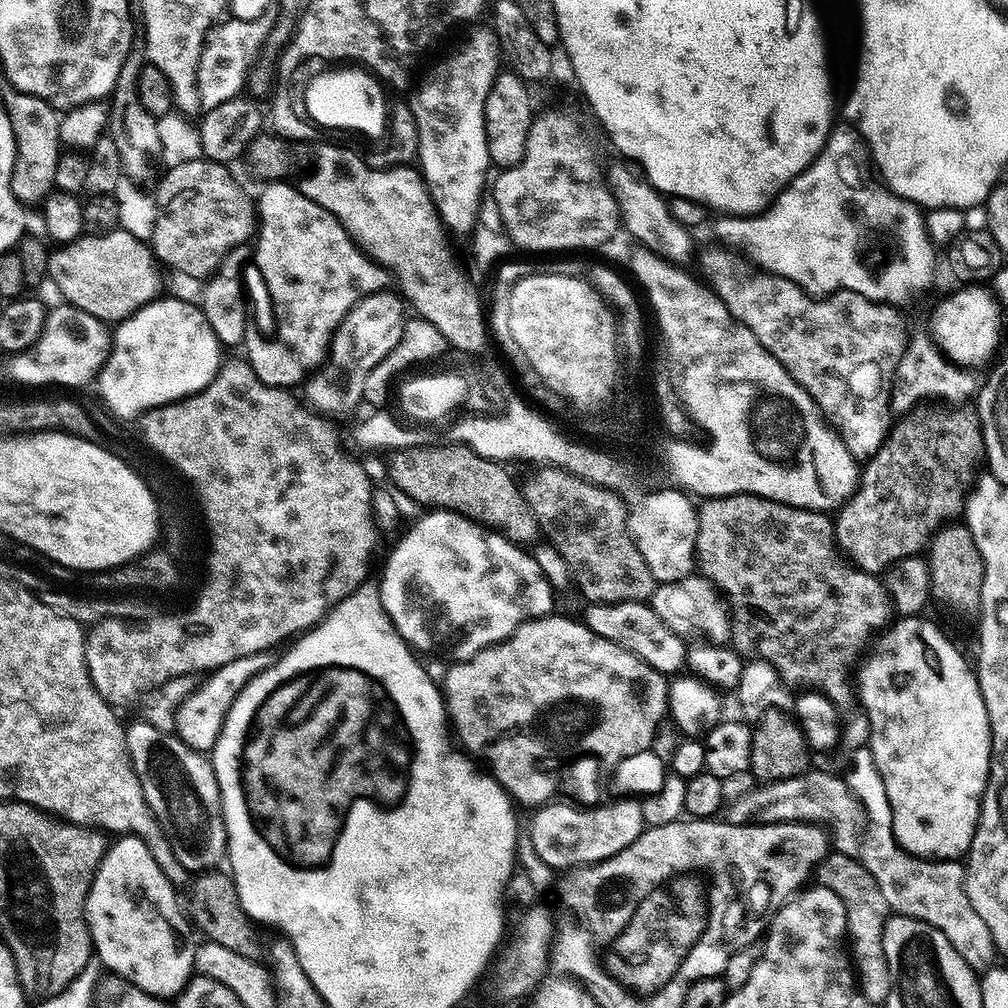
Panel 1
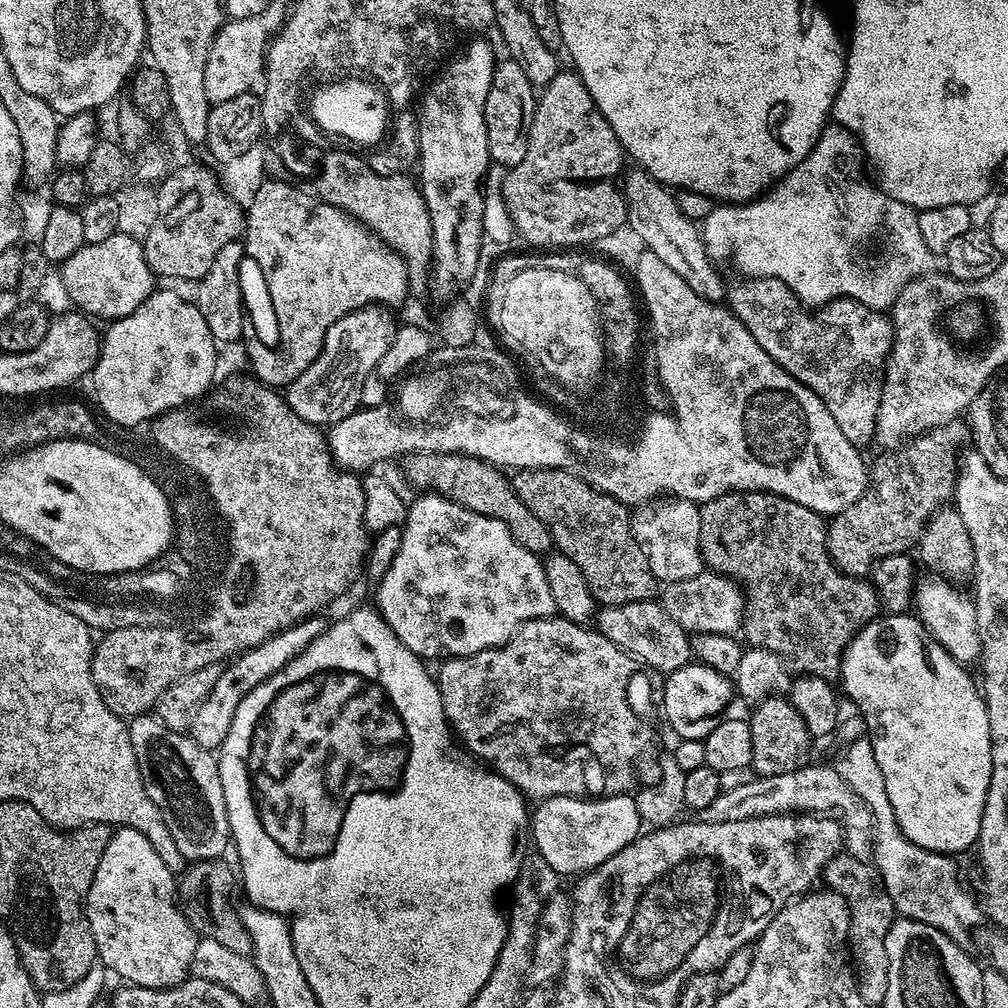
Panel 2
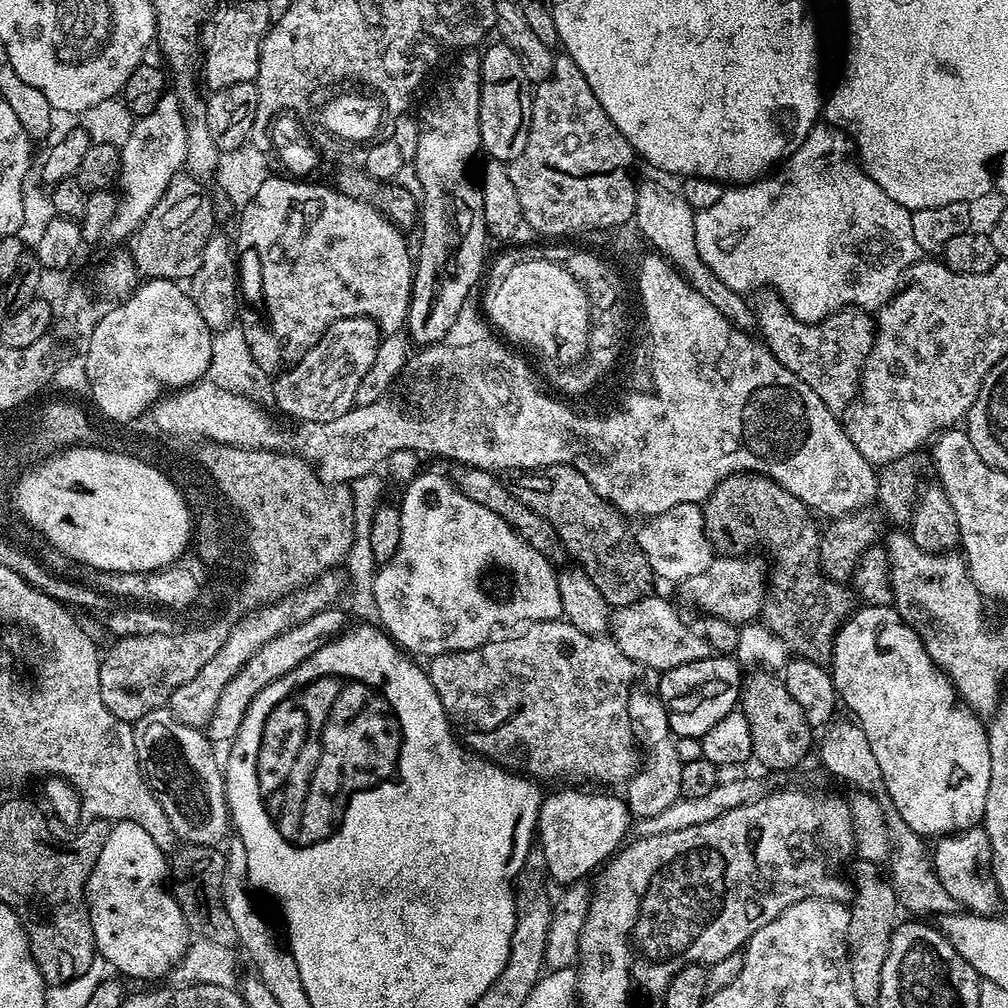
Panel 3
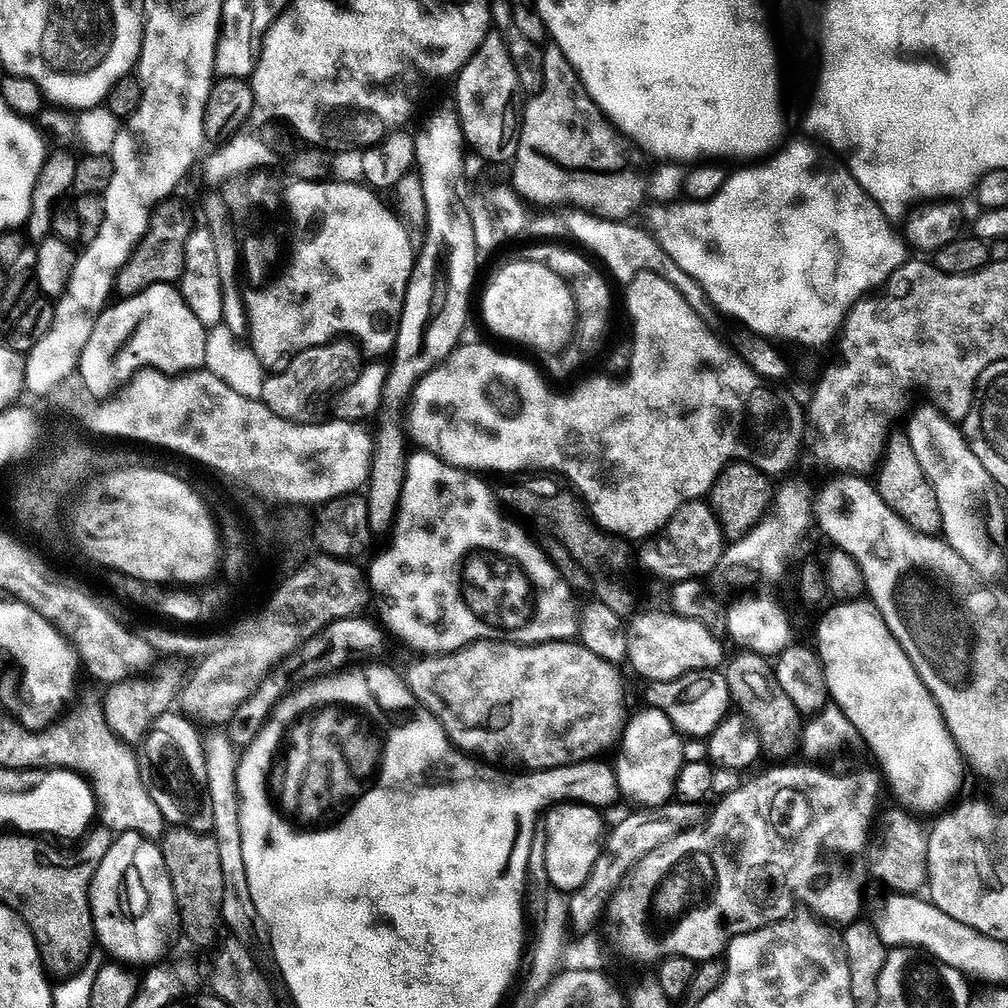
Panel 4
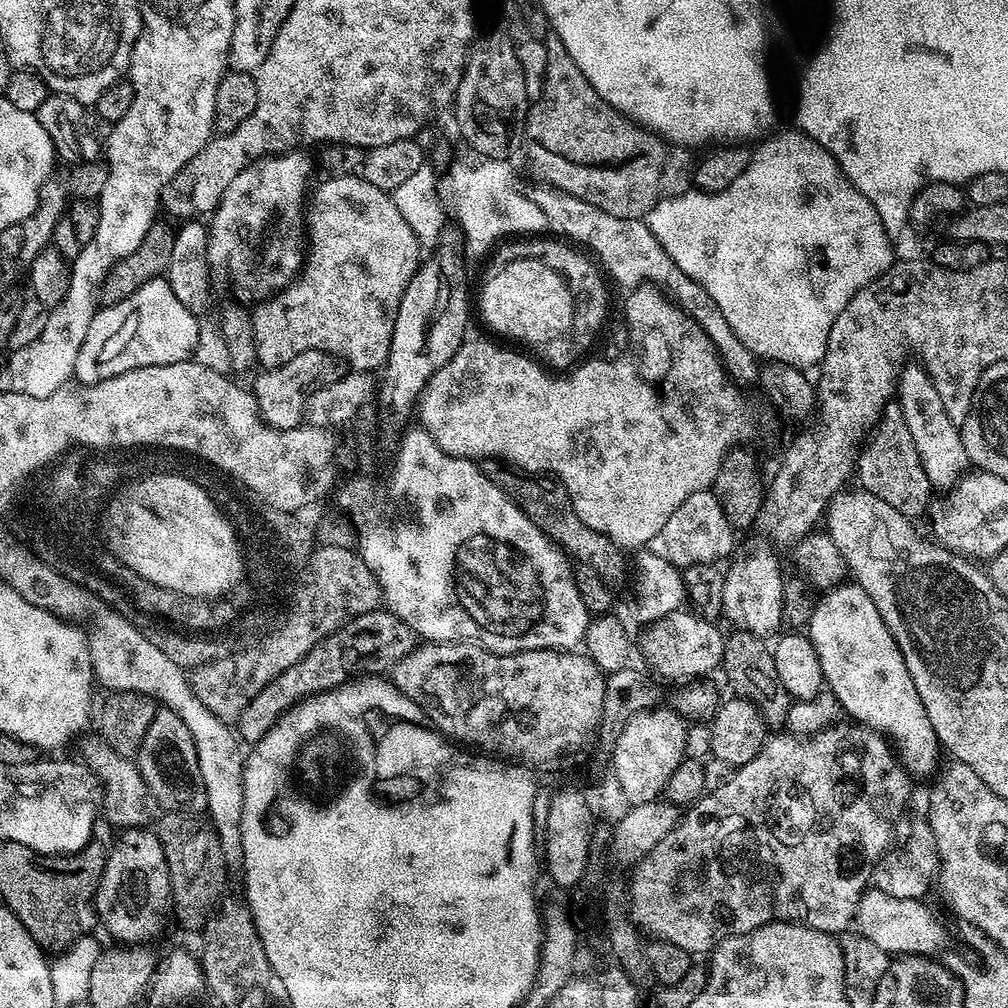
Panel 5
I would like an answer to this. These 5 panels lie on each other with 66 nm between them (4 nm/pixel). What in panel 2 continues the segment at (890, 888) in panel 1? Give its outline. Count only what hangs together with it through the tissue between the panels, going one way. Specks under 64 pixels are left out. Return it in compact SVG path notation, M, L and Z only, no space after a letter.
M867 738L852 740L844 748L844 753L834 761L838 774L852 787L852 792L870 806L872 815L872 859L880 876L886 894L894 902L897 913L905 920L926 922L942 930L951 940L964 942L971 928L982 921L982 908L976 900L960 885L956 877L956 864L951 855L931 852L907 840L894 818L894 806L886 798L886 782L878 762L874 758L872 741Z

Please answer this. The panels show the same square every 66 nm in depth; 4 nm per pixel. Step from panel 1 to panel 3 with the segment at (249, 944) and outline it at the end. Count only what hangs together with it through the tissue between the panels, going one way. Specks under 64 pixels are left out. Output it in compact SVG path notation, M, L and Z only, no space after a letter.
M189 844L177 847L170 860L170 891L186 918L189 929L199 939L218 942L218 946L237 947L234 922L226 914L222 902L222 878L224 877L224 852L219 847Z

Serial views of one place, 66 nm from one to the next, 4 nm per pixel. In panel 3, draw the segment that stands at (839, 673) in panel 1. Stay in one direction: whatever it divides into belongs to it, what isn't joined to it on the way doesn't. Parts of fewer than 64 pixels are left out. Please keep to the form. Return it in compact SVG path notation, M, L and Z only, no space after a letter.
M734 472L719 480L714 491L702 504L706 522L706 538L710 538L713 553L723 556L747 556L762 550L770 567L767 569L767 592L764 596L762 623L788 648L793 657L827 665L832 658L836 635L854 611L854 592L841 581L830 580L820 570L821 529L816 529L813 513L801 500L794 498L768 476L755 472Z

